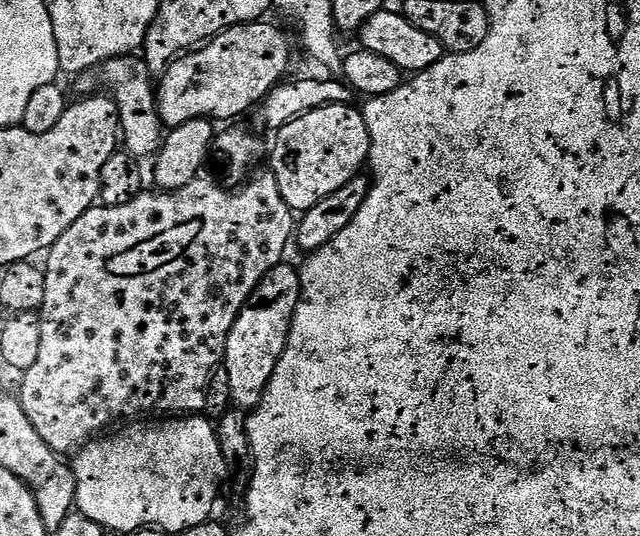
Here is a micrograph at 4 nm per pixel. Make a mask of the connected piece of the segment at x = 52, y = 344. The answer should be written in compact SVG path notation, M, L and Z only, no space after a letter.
M266 169L246 180L241 187L227 189L213 178L199 177L193 179L184 189L175 191L155 190L155 195L143 193L128 205L103 207L95 205L83 213L74 224L52 244L45 256L44 270L44 305L40 312L40 354L36 357L32 369L21 376L22 395L20 402L32 429L44 437L44 441L53 451L74 453L83 445L91 442L99 433L105 432L109 423L117 419L130 421L135 417L150 417L153 411L162 413L202 413L206 407L205 387L210 383L210 374L219 370L226 358L228 333L238 314L246 308L250 295L260 285L260 281L278 263L287 258L286 246L291 246L296 235L296 215L284 201L280 185L276 185L273 171Z

